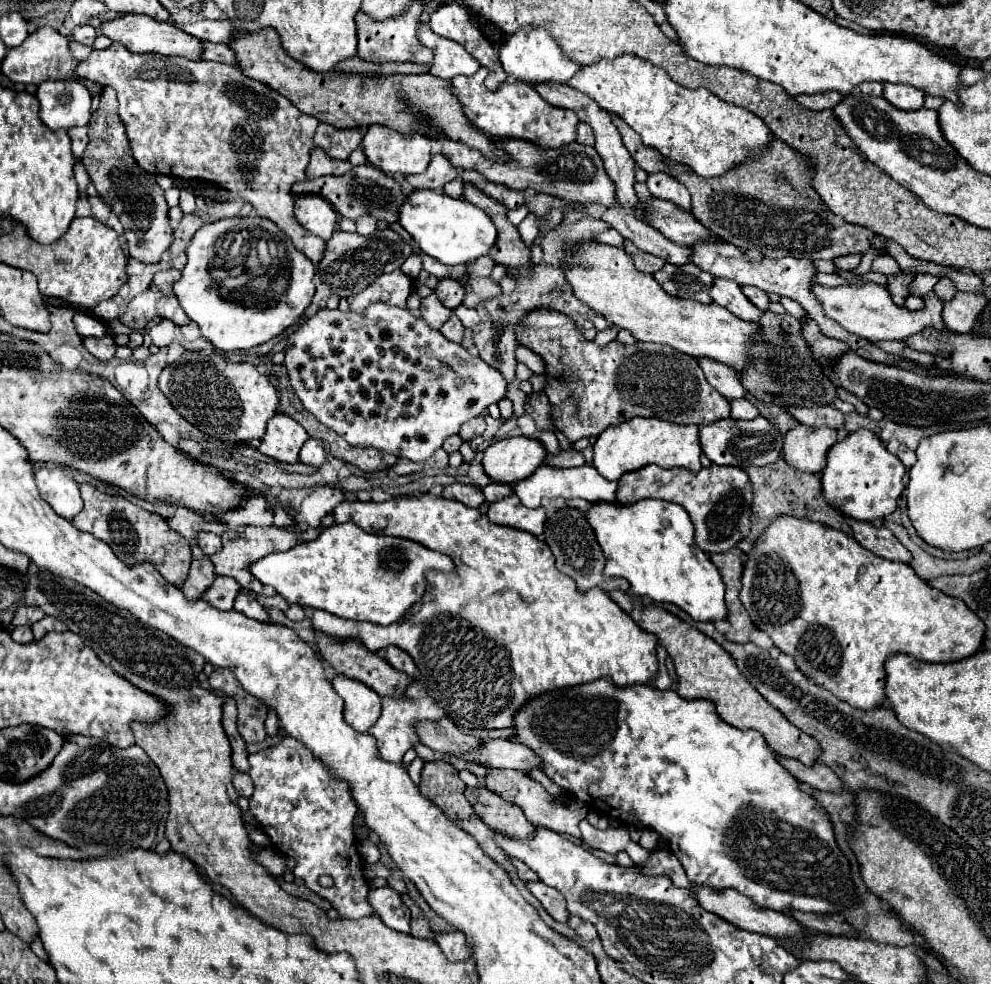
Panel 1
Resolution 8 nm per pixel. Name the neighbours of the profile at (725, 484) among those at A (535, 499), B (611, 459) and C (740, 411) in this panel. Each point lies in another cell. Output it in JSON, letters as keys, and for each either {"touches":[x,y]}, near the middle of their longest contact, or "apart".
{"A":{"touches":[616,491]},"B":{"touches":[662,468]},"C":"apart"}

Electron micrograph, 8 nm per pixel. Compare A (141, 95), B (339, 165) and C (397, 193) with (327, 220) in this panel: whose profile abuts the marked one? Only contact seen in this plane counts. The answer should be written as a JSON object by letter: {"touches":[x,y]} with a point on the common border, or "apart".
{"A":{"touches":[303,226]},"B":"apart","C":{"touches":[322,198]}}

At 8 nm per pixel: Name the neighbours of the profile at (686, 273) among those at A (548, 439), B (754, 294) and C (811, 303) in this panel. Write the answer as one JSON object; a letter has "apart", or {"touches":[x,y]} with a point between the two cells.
{"A":"apart","B":"apart","C":{"touches":[702,269]}}

